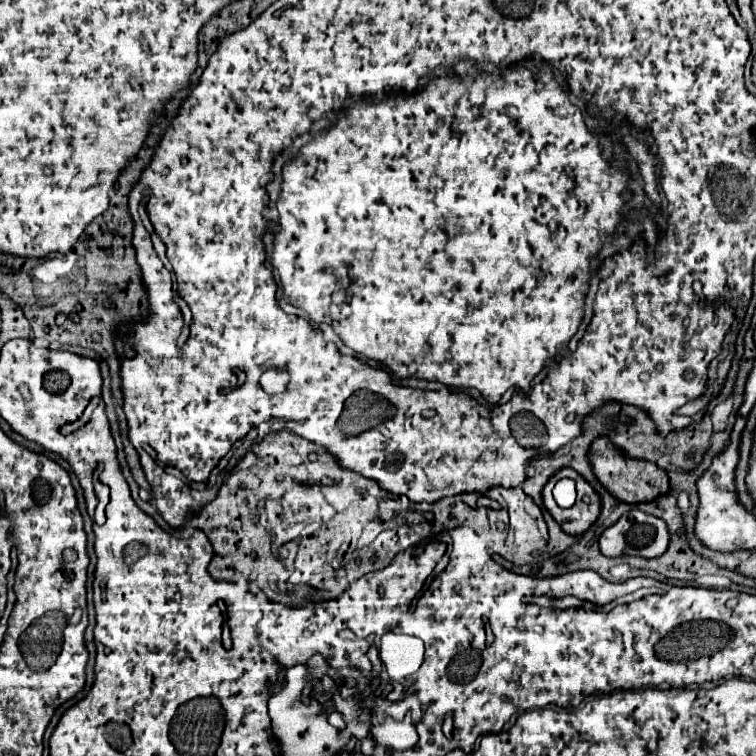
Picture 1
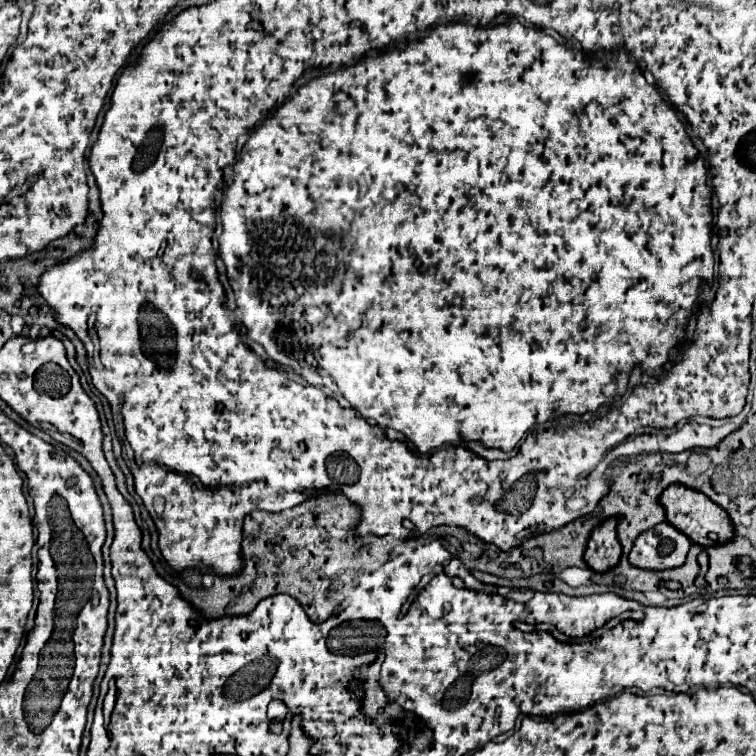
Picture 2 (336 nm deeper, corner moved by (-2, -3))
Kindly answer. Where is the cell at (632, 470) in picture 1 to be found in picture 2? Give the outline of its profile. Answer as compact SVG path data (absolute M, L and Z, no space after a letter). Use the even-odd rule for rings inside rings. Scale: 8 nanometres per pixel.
M672 484L664 490L662 504L666 510L668 522L672 526L676 526L680 532L684 532L698 546L718 546L718 544L726 544L734 538L734 526L732 526L730 516L702 492L690 490L682 484Z

